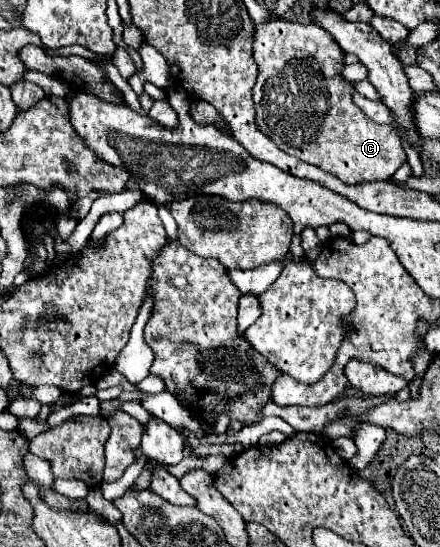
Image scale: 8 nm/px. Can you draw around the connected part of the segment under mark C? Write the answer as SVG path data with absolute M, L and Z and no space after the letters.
M273 20L259 24L255 28L253 56L259 64L257 84L253 88L255 108L257 108L257 126L263 130L283 152L301 158L317 168L337 176L345 184L377 182L389 180L395 170L407 162L401 138L387 124L373 122L351 100L353 86L345 82L339 72L343 68L343 50L339 44L333 44L331 36L323 38L323 28L313 24L295 24L289 20Z

